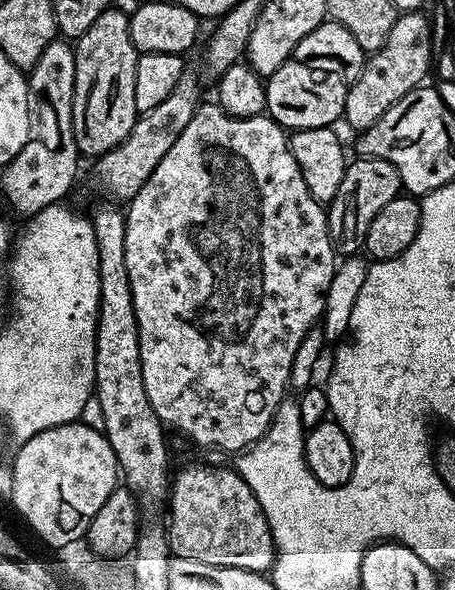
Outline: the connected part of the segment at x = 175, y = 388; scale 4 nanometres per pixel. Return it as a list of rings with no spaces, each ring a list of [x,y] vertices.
[[[203,101],[197,112],[188,120],[188,128],[180,132],[176,144],[168,148],[164,160],[156,164],[156,170],[144,188],[129,199],[125,207],[126,231],[124,232],[124,264],[128,268],[128,280],[132,288],[132,304],[138,325],[140,344],[140,368],[144,376],[144,392],[161,420],[163,427],[179,430],[198,446],[211,446],[214,450],[241,452],[253,446],[264,436],[273,422],[278,405],[287,397],[289,374],[296,350],[305,334],[321,319],[326,306],[326,289],[332,284],[336,251],[330,242],[330,224],[323,203],[316,201],[301,176],[300,166],[290,151],[287,131],[265,113],[251,118],[234,118],[218,105],[217,101]]]

